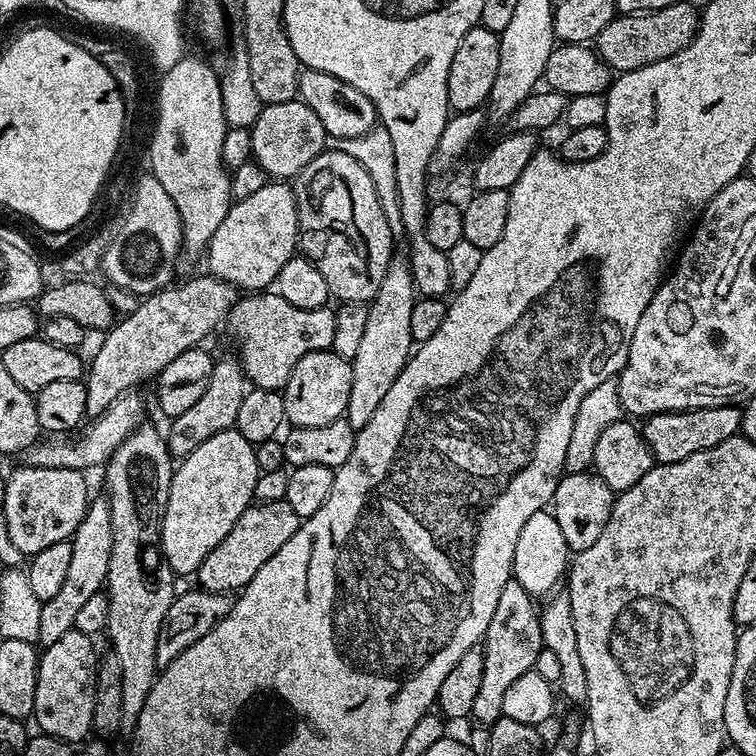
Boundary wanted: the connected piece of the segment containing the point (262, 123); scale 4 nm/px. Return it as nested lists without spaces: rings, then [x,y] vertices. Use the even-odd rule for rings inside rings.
[[[297,98],[290,102],[278,102],[277,104],[265,104],[260,109],[258,118],[251,124],[252,134],[252,160],[264,169],[264,175],[268,178],[295,178],[319,152],[325,151],[326,133],[319,120],[318,114],[310,110],[303,100]]]

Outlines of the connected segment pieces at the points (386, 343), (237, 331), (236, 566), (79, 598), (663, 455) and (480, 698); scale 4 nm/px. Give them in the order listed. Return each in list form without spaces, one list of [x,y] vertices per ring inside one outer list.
[[[394,256],[387,266],[386,277],[382,280],[378,294],[367,307],[365,333],[362,334],[361,345],[352,360],[350,402],[345,412],[352,428],[358,430],[370,420],[379,402],[386,396],[386,391],[390,390],[407,364],[414,344],[410,334],[410,319],[417,294],[407,259]]]
[[[260,290],[255,294],[244,294],[237,299],[232,309],[228,312],[226,328],[232,331],[236,344],[240,347],[238,363],[244,370],[245,376],[257,388],[283,389],[287,384],[294,366],[306,354],[311,352],[326,352],[331,349],[334,342],[334,318],[335,311],[325,306],[318,310],[298,310],[298,306],[286,302],[286,298],[279,296],[275,290]]]
[[[284,500],[272,502],[253,502],[234,522],[234,530],[206,554],[206,562],[194,574],[194,580],[205,592],[227,592],[229,594],[239,593],[290,538],[299,530],[302,517],[294,514],[294,509]]]
[[[93,499],[89,503],[86,514],[70,543],[72,546],[70,567],[66,570],[66,578],[62,581],[62,587],[58,590],[58,594],[54,594],[54,598],[42,603],[42,619],[38,625],[38,634],[40,635],[39,643],[44,646],[58,642],[62,634],[73,631],[74,618],[78,615],[80,608],[105,587],[112,545],[112,523],[107,499]]]
[[[737,405],[714,406],[713,408],[695,408],[685,412],[663,412],[647,417],[643,421],[644,441],[656,464],[682,462],[682,458],[690,458],[690,454],[698,454],[698,450],[710,450],[710,446],[718,446],[718,442],[726,442],[726,438],[740,432],[742,411]]]
[[[515,578],[508,580],[506,586],[502,586],[494,618],[490,618],[490,626],[482,641],[482,682],[478,686],[478,695],[474,698],[471,719],[484,726],[495,723],[502,716],[502,698],[506,689],[515,680],[522,678],[522,674],[535,669],[538,654],[544,648],[537,601],[529,592],[522,590]]]

